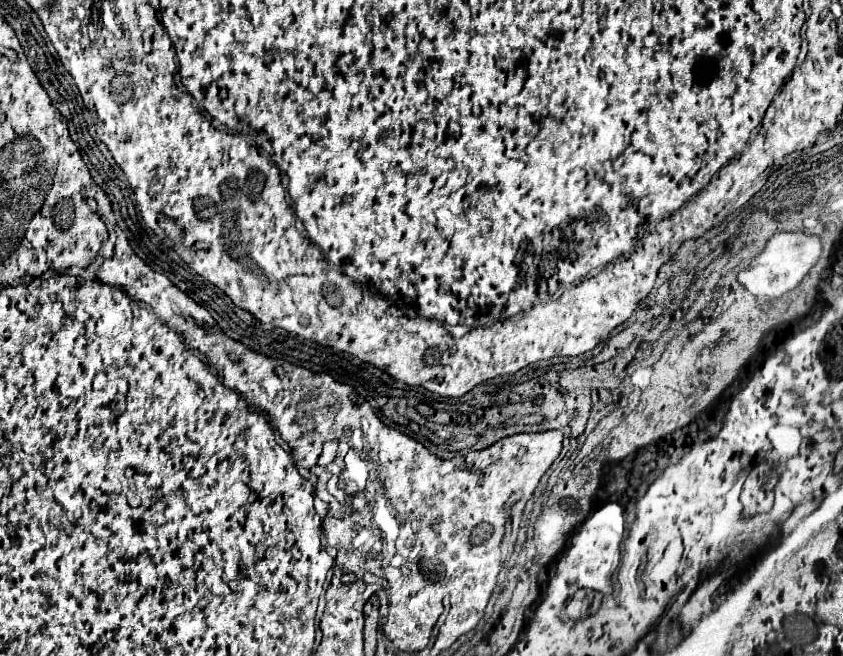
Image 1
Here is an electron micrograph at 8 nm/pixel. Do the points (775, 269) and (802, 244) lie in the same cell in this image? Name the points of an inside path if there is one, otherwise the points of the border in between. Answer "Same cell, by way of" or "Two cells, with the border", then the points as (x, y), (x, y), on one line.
Same cell, by way of (790, 257)

